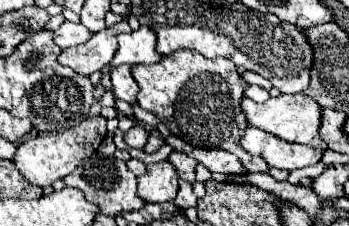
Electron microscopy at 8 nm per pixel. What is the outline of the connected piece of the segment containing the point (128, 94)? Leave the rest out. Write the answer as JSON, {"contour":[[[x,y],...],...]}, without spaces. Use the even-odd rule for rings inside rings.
{"contour":[[[117,67],[113,69],[111,73],[111,83],[113,83],[113,93],[115,93],[115,99],[121,99],[121,101],[127,101],[129,105],[133,105],[137,101],[137,91],[139,91],[139,85],[135,83],[135,79],[131,77],[131,67]]]}

